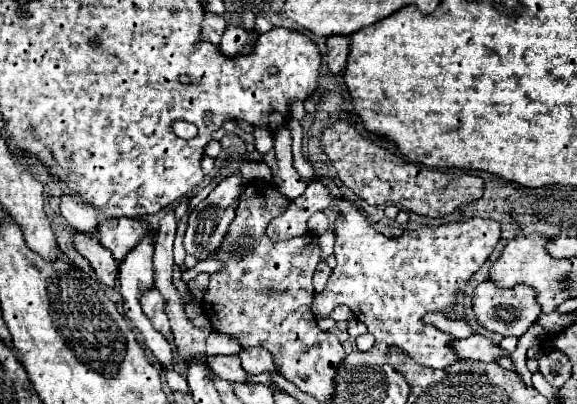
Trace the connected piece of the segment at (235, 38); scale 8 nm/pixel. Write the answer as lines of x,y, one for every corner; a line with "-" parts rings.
236,23
228,25
226,31
224,31
224,35
222,35
222,43
220,43
222,53
234,57
238,53
238,49
244,47
244,43
248,41
248,37
250,37
250,31
240,29

